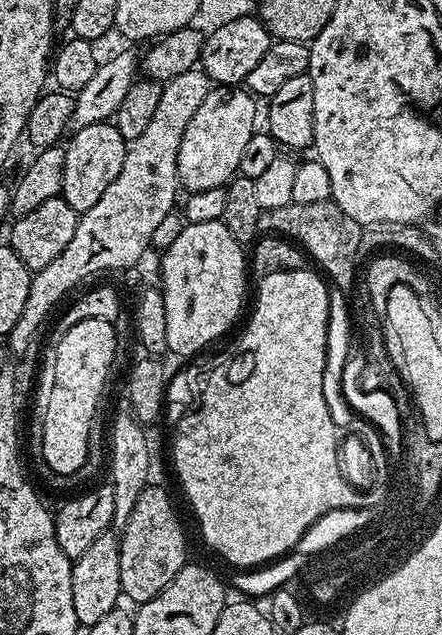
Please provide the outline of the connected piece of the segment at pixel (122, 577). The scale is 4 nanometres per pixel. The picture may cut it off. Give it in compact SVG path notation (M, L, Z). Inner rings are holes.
M147 484L131 508L131 516L123 524L125 530L119 534L119 580L121 593L133 604L149 602L187 565L185 558L185 530L181 518L161 486Z

